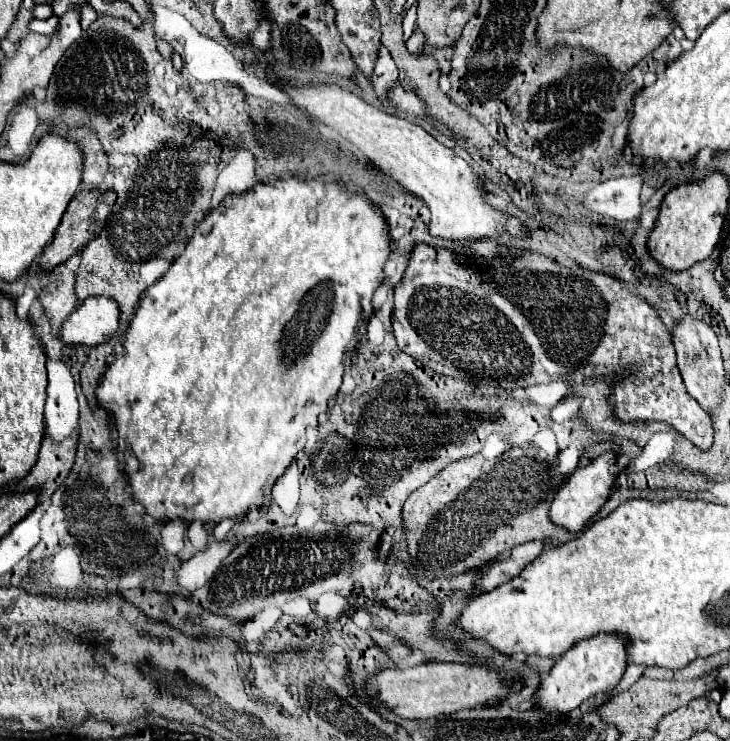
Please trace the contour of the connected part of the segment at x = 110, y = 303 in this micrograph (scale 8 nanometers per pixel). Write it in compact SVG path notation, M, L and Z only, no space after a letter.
M91 296L67 318L59 336L67 344L97 346L109 342L119 328L119 306L113 298Z

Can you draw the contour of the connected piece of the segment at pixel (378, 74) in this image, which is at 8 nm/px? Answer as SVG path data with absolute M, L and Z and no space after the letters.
M381 44L377 50L375 66L373 66L373 86L377 88L375 92L385 108L393 108L393 104L389 104L385 98L385 92L387 92L387 88L393 86L393 82L397 82L397 66L395 66L389 50L385 50L385 46Z

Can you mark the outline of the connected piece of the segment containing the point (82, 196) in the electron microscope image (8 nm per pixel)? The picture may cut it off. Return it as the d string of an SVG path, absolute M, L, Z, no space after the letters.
M89 190L89 192L79 192L75 194L75 198L71 200L59 228L57 228L57 234L53 238L53 242L45 248L43 256L39 258L37 266L43 266L45 270L49 268L55 268L57 264L65 262L69 256L77 254L79 250L83 250L93 238L97 238L97 234L101 232L103 224L105 224L105 218L109 216L111 208L115 204L115 192L99 192L99 190Z

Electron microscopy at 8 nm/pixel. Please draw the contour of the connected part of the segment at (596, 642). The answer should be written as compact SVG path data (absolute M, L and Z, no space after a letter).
M597 634L585 638L573 648L569 648L553 666L549 676L541 680L539 688L539 702L537 706L545 706L545 710L557 710L567 714L571 708L581 706L587 698L595 696L597 692L605 692L611 686L617 686L621 676L625 674L625 638L617 638L617 634Z

